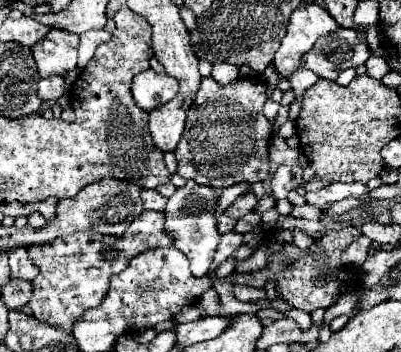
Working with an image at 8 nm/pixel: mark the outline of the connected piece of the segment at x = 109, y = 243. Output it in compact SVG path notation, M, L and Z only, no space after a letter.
M143 212L139 218L131 222L123 236L103 236L91 232L75 232L69 236L59 236L49 244L31 246L29 260L39 268L35 276L33 294L29 300L31 314L57 328L71 332L73 324L85 314L85 310L95 308L101 304L107 288L109 278L119 274L127 268L129 260L149 248L169 248L173 242L165 236L165 216L163 212Z

